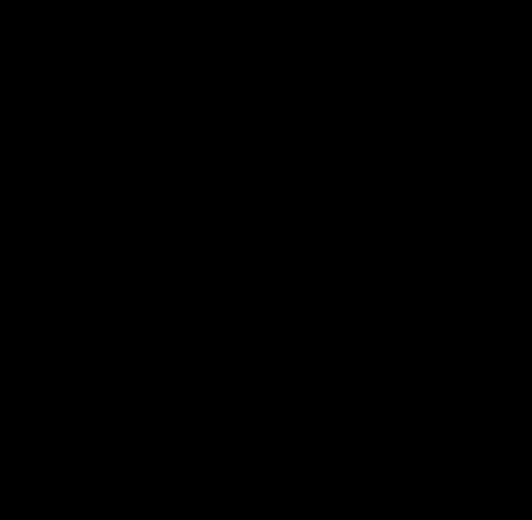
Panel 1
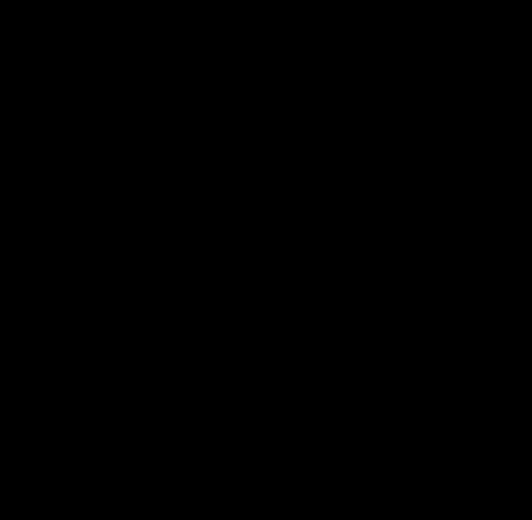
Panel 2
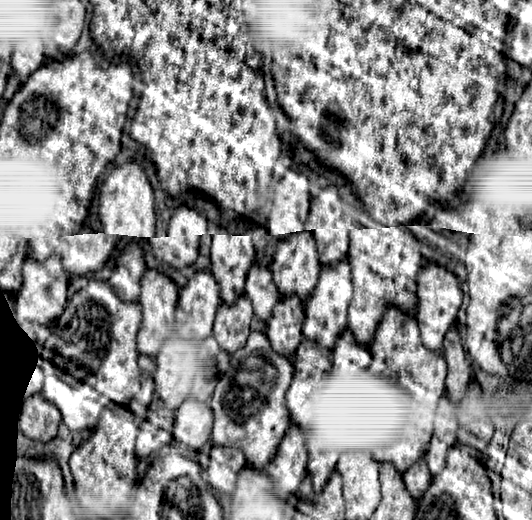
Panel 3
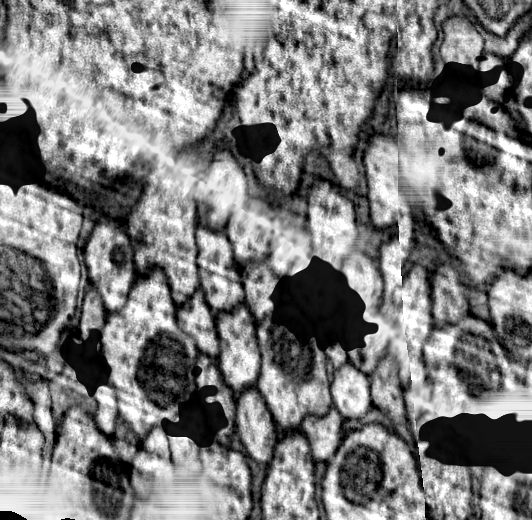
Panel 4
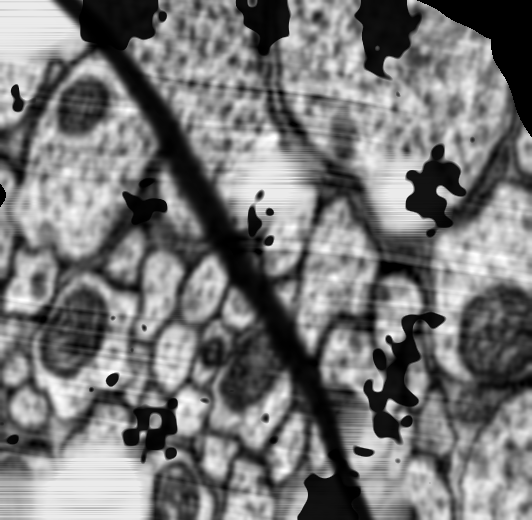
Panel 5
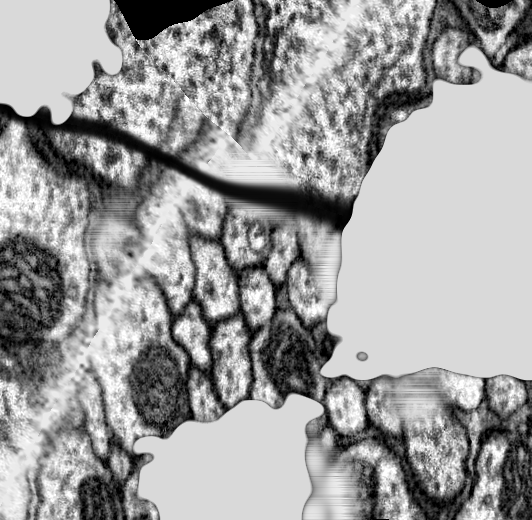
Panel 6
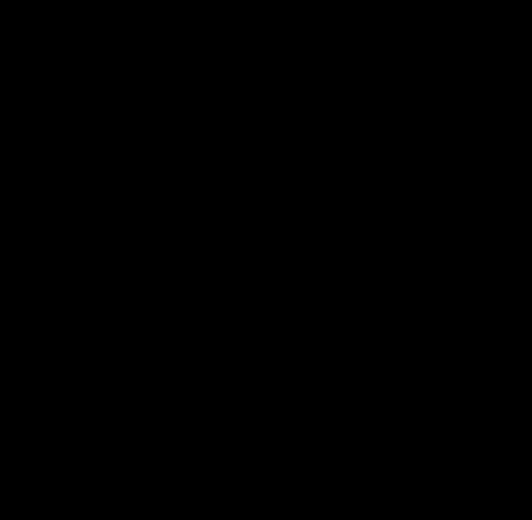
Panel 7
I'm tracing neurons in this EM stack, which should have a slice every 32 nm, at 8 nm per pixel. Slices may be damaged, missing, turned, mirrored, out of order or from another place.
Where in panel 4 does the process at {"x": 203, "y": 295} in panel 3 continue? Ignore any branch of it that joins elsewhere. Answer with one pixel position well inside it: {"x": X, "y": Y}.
{"x": 364, "y": 284}

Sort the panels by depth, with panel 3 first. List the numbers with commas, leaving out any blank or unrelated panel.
3, 5, 6, 4

